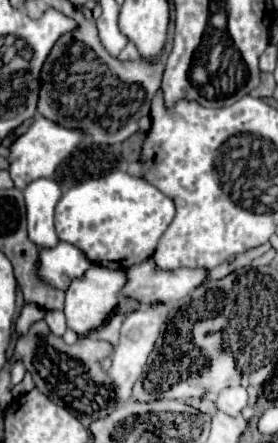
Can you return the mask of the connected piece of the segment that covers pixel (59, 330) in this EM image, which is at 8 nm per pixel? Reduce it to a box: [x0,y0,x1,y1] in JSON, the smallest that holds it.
[44,312,66,336]

